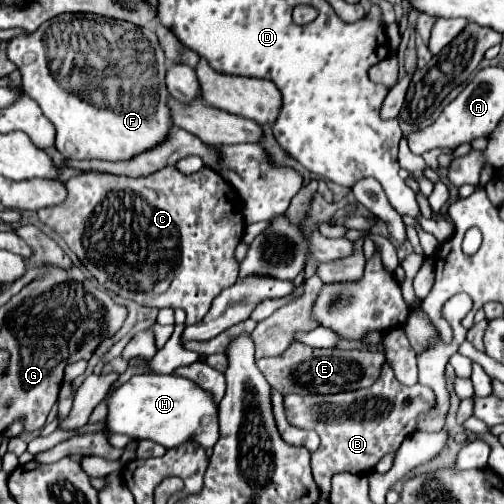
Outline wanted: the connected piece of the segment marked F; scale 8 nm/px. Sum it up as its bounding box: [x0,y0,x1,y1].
[7,15,169,161]

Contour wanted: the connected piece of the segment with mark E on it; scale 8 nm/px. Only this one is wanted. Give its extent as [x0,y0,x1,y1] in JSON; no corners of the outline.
[259,343,385,393]

